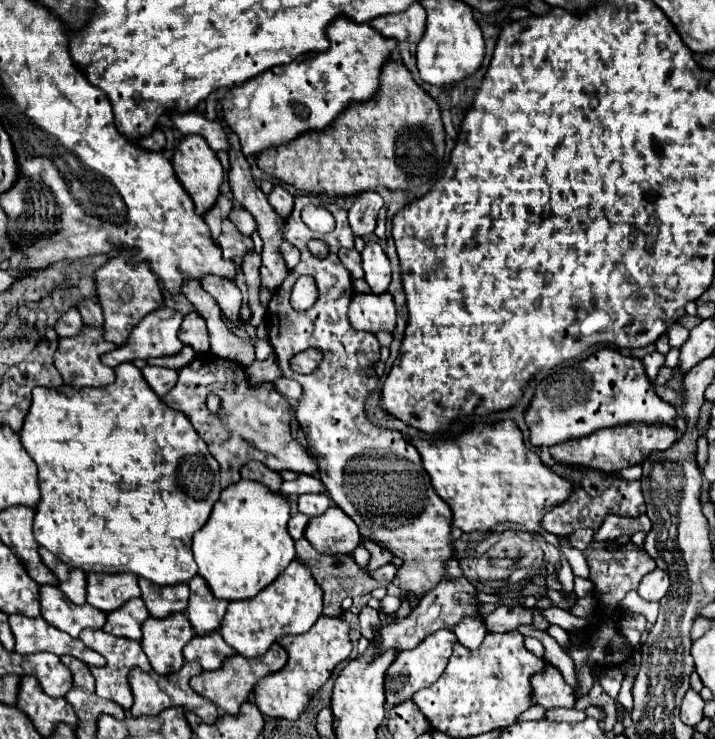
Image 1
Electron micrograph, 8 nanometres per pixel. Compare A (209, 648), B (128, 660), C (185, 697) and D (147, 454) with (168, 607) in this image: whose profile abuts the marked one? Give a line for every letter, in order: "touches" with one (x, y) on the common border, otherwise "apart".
A: apart
B: apart
C: apart
D: touches (160, 583)

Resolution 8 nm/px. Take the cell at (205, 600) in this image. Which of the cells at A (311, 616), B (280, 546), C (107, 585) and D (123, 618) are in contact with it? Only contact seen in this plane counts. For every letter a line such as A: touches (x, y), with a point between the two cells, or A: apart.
A: touches (224, 615)
B: touches (211, 588)
C: apart
D: apart

